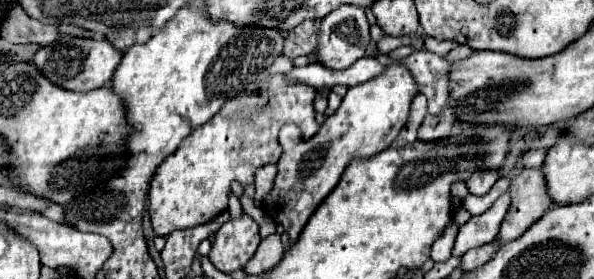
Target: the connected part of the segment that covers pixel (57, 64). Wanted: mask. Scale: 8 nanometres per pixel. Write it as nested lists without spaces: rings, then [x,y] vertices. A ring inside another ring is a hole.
[[[60,36],[56,44],[48,44],[40,48],[32,58],[32,62],[40,68],[40,72],[48,76],[54,84],[68,90],[82,90],[82,92],[108,84],[120,60],[122,60],[122,52],[112,48],[108,40],[90,40],[80,36]]]

